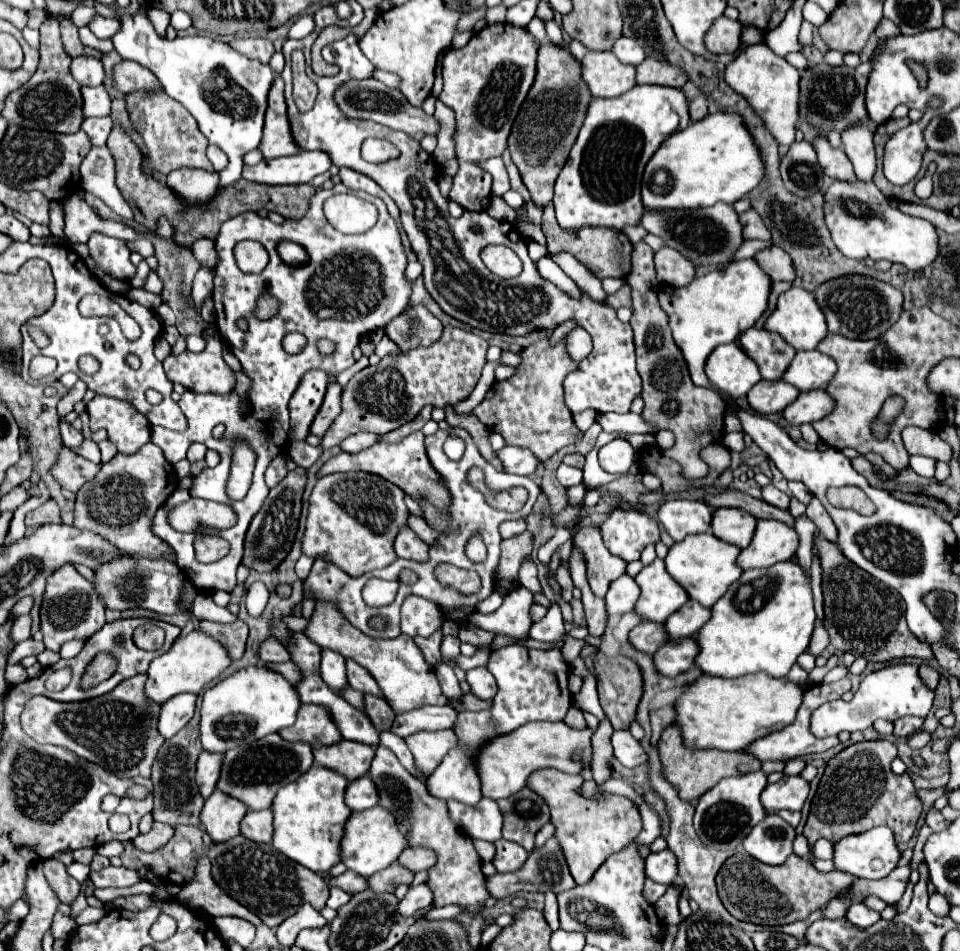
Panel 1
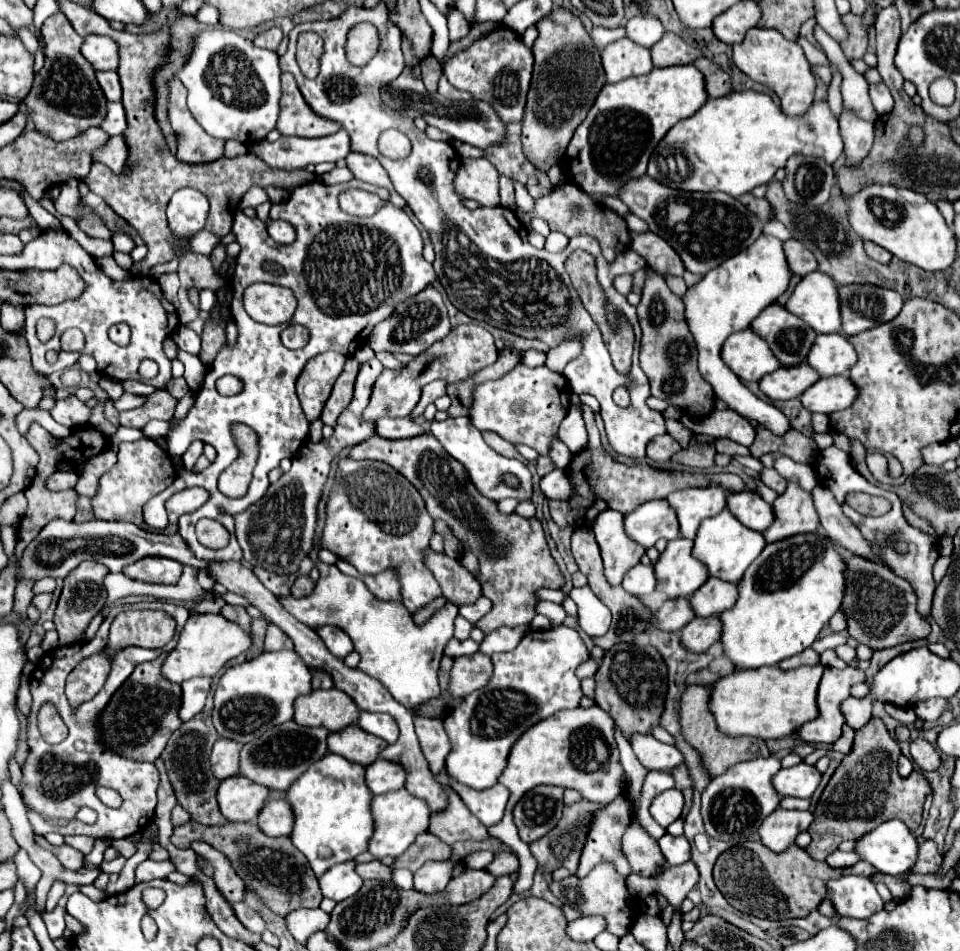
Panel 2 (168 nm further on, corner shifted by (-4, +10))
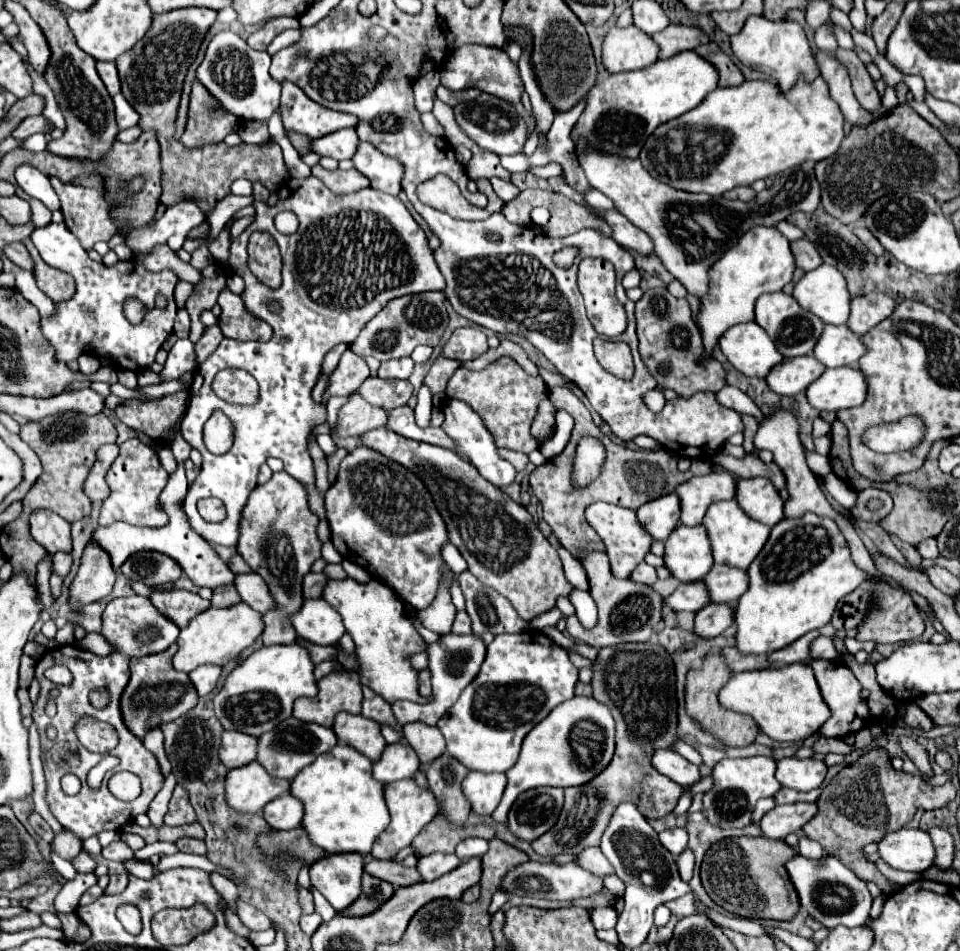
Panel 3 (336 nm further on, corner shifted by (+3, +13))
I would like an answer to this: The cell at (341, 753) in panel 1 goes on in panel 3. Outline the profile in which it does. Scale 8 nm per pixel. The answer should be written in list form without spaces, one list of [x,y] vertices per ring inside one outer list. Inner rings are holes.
[[[341,711],[335,719],[333,731],[341,741],[347,741],[351,747],[367,755],[371,761],[377,761],[387,745],[381,735],[381,723],[363,715],[351,715]]]

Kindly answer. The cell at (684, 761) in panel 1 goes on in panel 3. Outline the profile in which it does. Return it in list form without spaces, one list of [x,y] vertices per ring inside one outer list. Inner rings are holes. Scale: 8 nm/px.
[[[709,653],[703,657],[703,663],[697,669],[691,669],[687,673],[687,687],[685,687],[685,705],[687,711],[693,719],[697,719],[701,723],[701,727],[705,727],[707,731],[713,731],[713,735],[717,735],[717,739],[721,739],[723,743],[727,741],[729,745],[739,745],[745,747],[749,743],[755,741],[755,735],[759,731],[757,723],[753,721],[753,717],[749,715],[741,715],[735,711],[729,711],[725,707],[719,705],[717,693],[725,687],[725,683],[731,677],[731,669],[727,667],[725,659],[721,653]]]

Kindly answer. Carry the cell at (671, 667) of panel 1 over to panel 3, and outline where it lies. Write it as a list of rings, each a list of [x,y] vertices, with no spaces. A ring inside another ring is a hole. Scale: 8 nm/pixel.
[[[709,603],[695,617],[697,635],[717,637],[733,625],[733,607],[729,603]]]

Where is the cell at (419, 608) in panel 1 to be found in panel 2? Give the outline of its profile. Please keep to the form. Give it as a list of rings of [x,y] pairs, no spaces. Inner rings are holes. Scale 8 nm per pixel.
[[[350,458],[338,462],[336,484],[326,502],[322,548],[350,562],[360,574],[378,574],[388,566],[396,566],[404,574],[402,604],[410,614],[442,596],[438,582],[422,562],[422,552],[428,548],[432,532],[432,518],[418,490],[392,466],[376,460],[356,462]]]

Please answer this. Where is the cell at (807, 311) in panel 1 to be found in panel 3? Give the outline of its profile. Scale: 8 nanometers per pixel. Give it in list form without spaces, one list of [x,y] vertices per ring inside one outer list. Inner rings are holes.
[[[823,263],[821,267],[805,273],[805,277],[795,285],[793,297],[801,307],[819,315],[823,323],[841,325],[849,319],[851,295],[847,281],[837,267]]]

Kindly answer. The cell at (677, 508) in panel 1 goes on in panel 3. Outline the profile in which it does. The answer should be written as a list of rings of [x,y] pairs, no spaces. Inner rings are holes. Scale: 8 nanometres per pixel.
[[[713,471],[703,477],[691,477],[677,487],[681,499],[681,523],[699,525],[709,509],[709,505],[721,499],[733,499],[737,491],[737,481],[727,471]]]

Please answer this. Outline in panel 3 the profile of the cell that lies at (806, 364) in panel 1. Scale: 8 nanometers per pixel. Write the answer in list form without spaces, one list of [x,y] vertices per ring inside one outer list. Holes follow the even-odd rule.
[[[825,325],[825,331],[815,347],[815,357],[825,367],[855,365],[863,355],[863,341],[847,325]]]

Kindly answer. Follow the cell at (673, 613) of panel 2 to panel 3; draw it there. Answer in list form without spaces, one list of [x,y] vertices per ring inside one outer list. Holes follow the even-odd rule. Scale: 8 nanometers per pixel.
[[[703,581],[693,583],[681,583],[673,595],[667,597],[667,605],[673,611],[699,611],[701,607],[709,605],[711,597]]]

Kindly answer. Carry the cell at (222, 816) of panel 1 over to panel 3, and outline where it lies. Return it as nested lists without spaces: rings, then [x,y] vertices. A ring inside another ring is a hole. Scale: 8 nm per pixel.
[[[251,761],[229,771],[225,781],[227,803],[241,813],[259,813],[269,801],[289,793],[289,785],[289,779],[269,775],[261,763]]]

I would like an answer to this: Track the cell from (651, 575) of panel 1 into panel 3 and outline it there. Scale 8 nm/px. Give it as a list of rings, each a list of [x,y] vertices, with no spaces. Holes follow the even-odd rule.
[[[679,525],[665,543],[663,559],[673,577],[683,583],[705,579],[715,563],[705,525]]]

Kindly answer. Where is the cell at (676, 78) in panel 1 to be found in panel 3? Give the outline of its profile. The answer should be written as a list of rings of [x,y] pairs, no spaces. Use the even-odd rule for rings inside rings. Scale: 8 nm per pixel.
[[[671,23],[669,27],[665,27],[657,35],[653,35],[653,39],[661,47],[659,57],[667,59],[667,57],[673,57],[675,53],[695,49],[697,45],[707,41],[707,35],[699,27],[687,27],[687,25]]]

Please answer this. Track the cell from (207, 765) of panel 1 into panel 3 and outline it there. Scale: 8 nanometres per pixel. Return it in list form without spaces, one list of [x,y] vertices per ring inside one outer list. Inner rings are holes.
[[[225,731],[219,755],[225,767],[243,767],[257,757],[257,737],[241,731]]]

